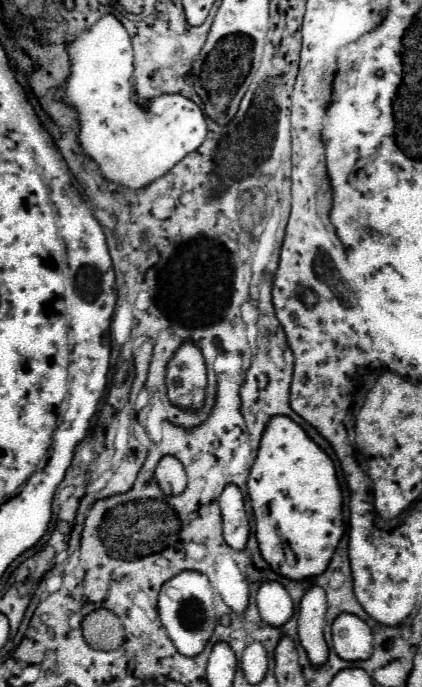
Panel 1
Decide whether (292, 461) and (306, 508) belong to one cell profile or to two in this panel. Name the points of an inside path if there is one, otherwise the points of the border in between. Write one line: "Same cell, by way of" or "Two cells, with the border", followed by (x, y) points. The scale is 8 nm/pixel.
Same cell, by way of (293, 484)

